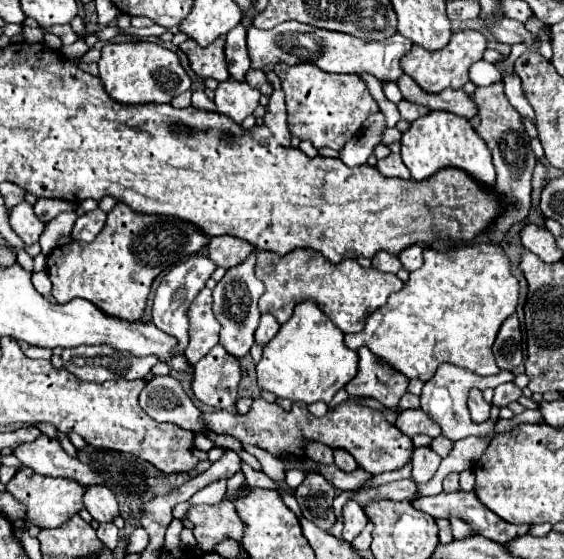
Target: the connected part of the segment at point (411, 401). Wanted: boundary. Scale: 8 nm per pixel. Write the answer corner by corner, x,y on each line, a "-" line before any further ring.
407,392
400,400
398,409
390,408
388,409
394,412
396,415
398,415
400,412
406,409
418,409
418,408
420,408
420,397

